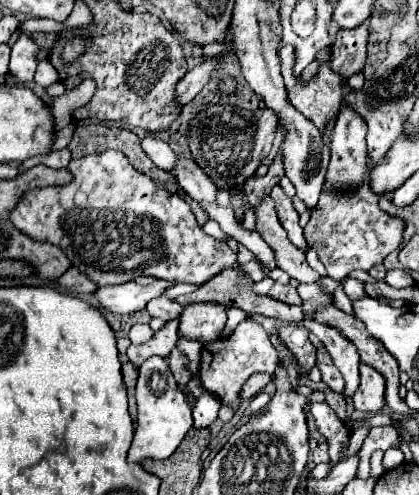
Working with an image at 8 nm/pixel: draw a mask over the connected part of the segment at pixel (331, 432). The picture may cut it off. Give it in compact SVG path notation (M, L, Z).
M310 404L310 410L318 430L328 438L330 462L336 464L340 460L342 450L346 448L350 432L346 430L346 426L340 422L340 418L334 414L334 410L328 404Z

